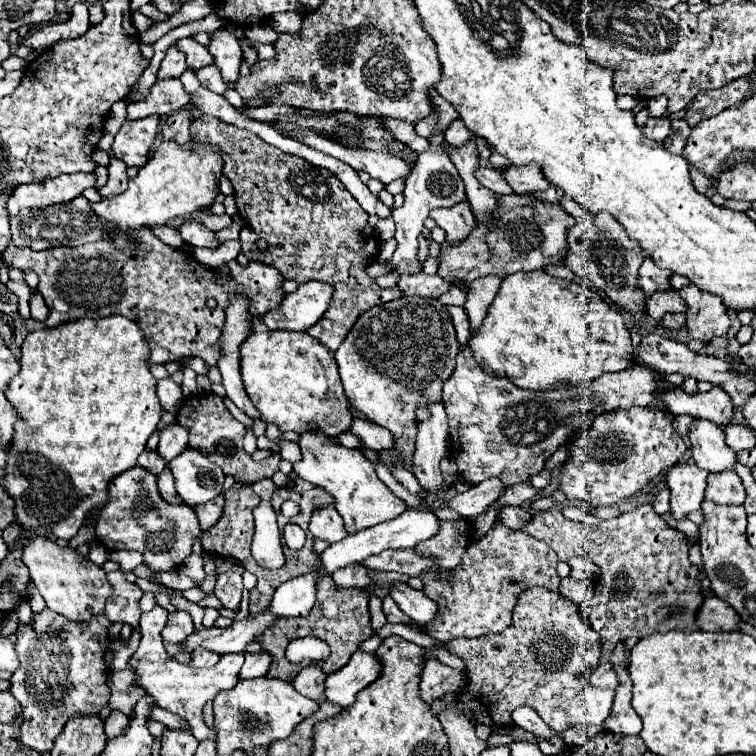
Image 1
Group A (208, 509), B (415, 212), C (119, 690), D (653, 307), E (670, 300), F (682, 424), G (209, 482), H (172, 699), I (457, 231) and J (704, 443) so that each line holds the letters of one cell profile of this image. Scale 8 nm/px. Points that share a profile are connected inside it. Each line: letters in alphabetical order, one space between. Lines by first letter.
A
B
C
D E
F
G
H
I
J

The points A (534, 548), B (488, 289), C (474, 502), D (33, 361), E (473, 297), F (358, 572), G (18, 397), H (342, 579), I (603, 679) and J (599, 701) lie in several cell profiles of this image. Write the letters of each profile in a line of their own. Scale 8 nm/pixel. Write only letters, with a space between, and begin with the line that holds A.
A
B E
C
D G
F H
I
J

